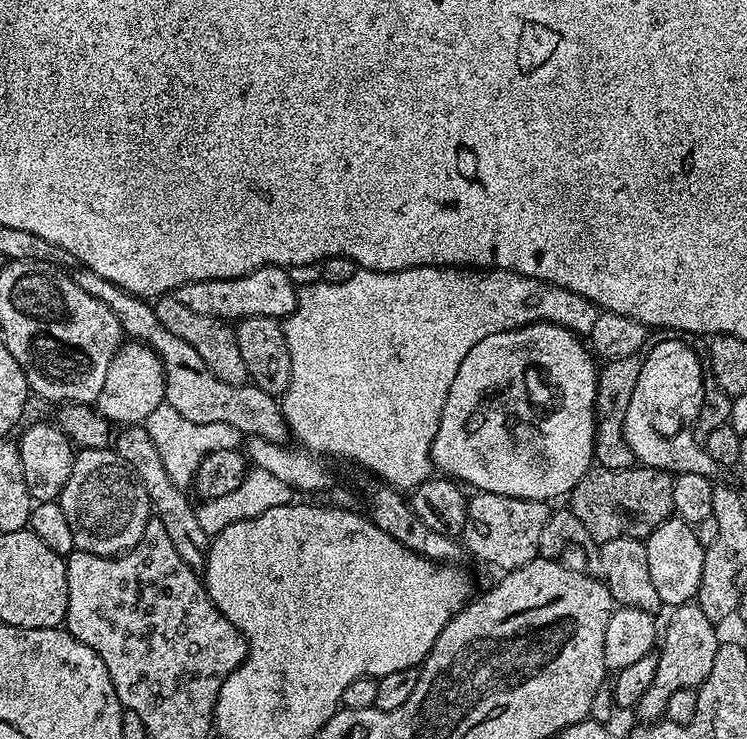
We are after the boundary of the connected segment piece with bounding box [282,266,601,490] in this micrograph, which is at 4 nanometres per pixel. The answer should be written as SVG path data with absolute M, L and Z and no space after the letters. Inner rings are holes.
M456 266L436 267L436 312L424 312L418 306L412 306L412 312L393 312L392 318L380 318L378 306L370 304L370 276L372 271L358 268L356 272L342 283L303 284L297 289L294 311L282 322L287 350L291 360L291 380L282 400L284 417L288 423L289 433L297 436L312 452L329 452L332 456L345 456L356 464L361 464L368 472L376 475L377 481L391 484L397 490L411 490L426 482L434 472L432 463L432 442L438 432L438 422L442 418L442 406L446 406L446 394L450 390L450 382L454 382L454 374L458 374L458 366L466 354L482 338L490 338L490 334L502 334L506 330L525 328L527 324L557 324L577 334L591 334L594 322L598 322L601 309L594 302L582 298L582 294L574 294L574 290L566 290L557 284L548 284L545 280L535 280L517 272L507 272L501 268L495 270L461 270Z

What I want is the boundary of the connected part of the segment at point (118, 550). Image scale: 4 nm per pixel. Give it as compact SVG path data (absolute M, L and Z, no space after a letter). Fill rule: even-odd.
M111 447L81 448L75 453L70 478L62 490L58 503L62 506L62 514L66 514L70 534L74 534L74 549L95 556L118 556L129 552L142 538L150 519L146 490L140 485L131 464L123 460Z

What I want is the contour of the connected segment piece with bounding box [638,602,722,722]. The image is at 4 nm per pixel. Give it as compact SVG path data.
M699 603L680 604L671 609L672 617L668 625L662 628L662 639L658 644L658 670L654 674L654 682L646 694L642 694L638 705L640 720L655 722L664 716L666 702L674 690L683 688L699 688L700 683L710 674L710 666L714 666L714 654L718 654L722 640L716 637L717 625L706 614L702 614Z

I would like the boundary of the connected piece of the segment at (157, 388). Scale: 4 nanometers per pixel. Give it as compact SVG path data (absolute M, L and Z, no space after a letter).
M139 342L121 343L110 362L110 368L106 370L106 382L102 382L102 390L94 402L96 411L109 425L140 426L163 403L164 363L158 358L158 354Z

